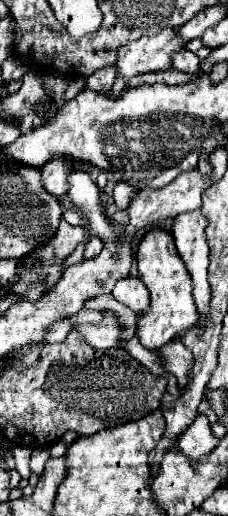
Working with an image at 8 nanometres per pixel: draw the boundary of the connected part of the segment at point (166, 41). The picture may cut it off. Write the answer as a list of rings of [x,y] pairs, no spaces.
[[[164,28],[154,36],[142,36],[140,40],[122,46],[116,62],[118,76],[112,86],[112,96],[120,96],[132,76],[170,68],[170,54],[184,50],[184,46],[186,40],[172,28]]]

